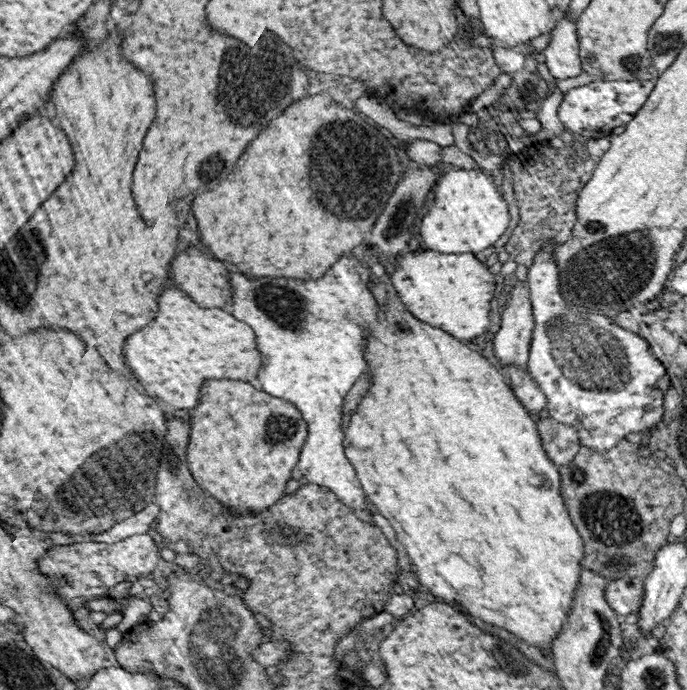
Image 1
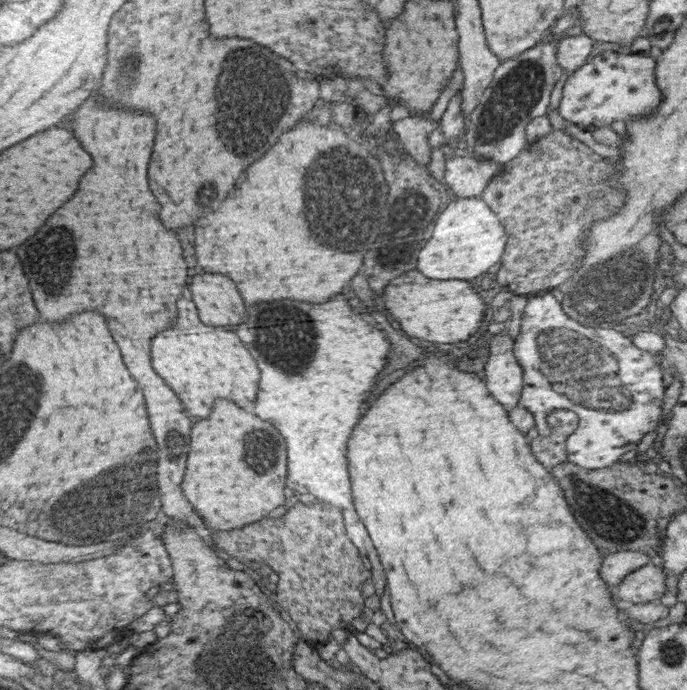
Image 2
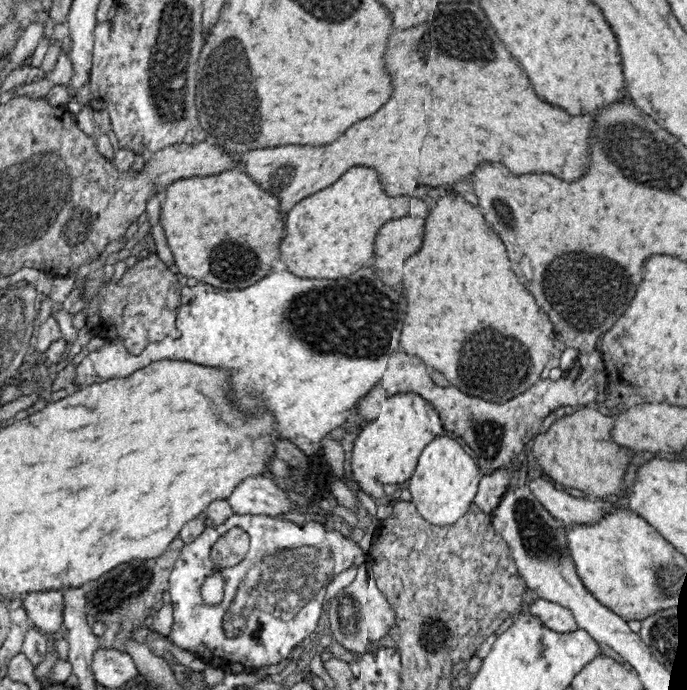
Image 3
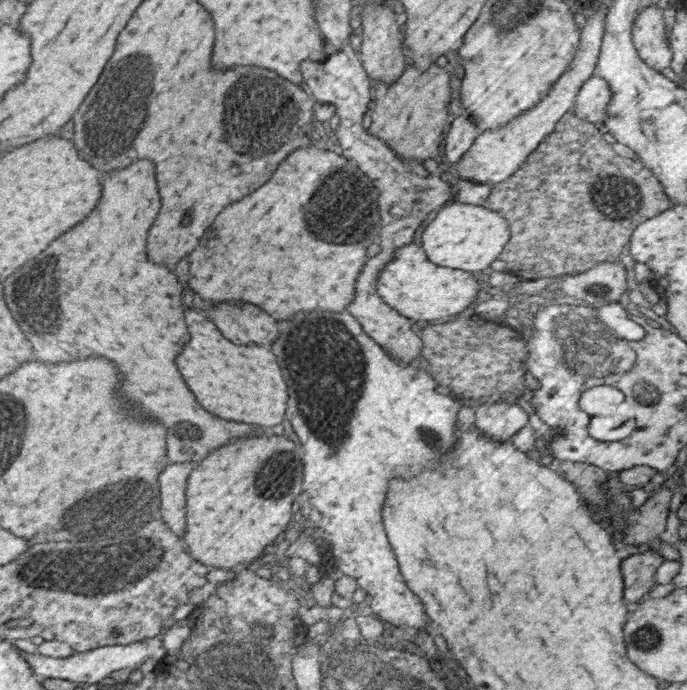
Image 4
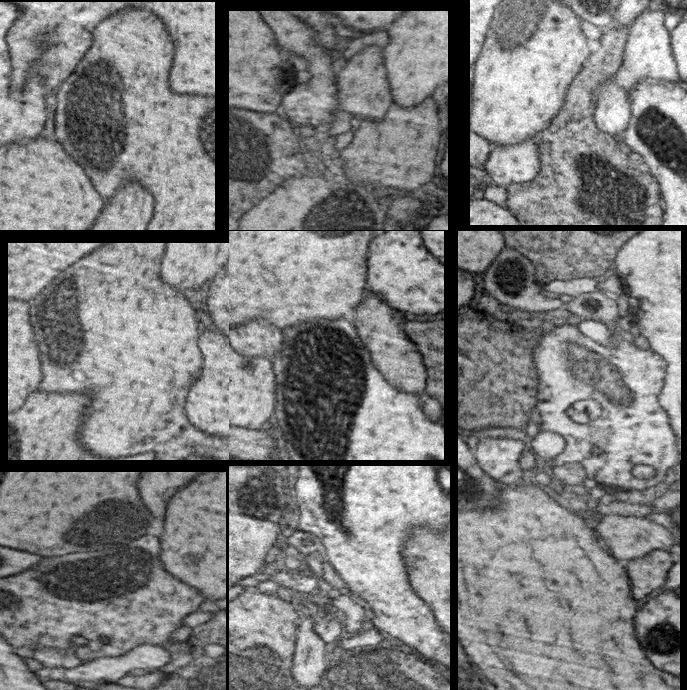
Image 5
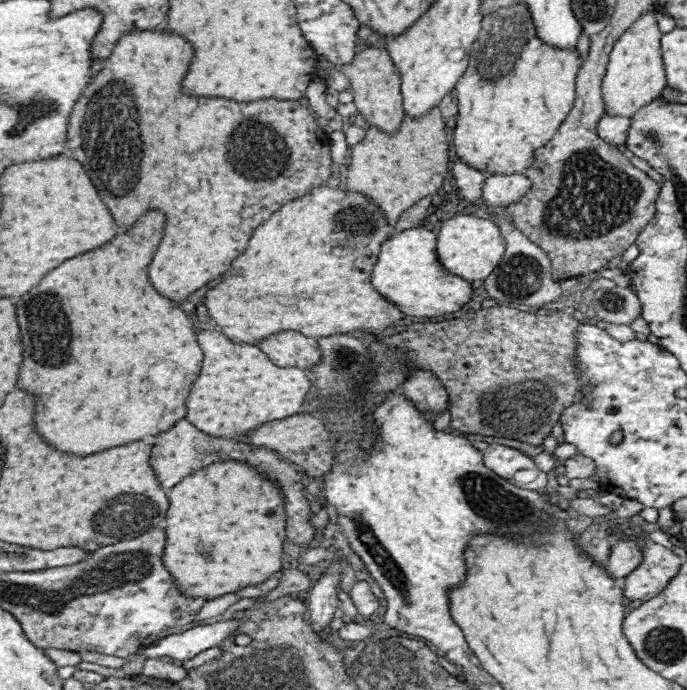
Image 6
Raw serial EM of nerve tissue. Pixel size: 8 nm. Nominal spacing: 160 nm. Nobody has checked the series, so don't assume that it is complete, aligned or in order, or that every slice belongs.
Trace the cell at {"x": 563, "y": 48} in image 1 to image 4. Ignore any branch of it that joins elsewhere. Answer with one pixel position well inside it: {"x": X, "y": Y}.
{"x": 593, "y": 95}

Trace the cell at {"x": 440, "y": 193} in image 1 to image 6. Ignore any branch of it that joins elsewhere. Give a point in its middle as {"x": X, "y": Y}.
{"x": 469, "y": 246}

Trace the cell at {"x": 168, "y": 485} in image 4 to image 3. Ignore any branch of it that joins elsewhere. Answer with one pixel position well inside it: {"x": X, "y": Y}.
{"x": 29, "y": 188}

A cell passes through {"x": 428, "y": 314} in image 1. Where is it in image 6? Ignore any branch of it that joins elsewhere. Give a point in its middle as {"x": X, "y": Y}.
{"x": 407, "y": 272}

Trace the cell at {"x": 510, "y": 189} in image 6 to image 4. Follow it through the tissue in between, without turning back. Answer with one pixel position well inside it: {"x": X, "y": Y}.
{"x": 495, "y": 155}

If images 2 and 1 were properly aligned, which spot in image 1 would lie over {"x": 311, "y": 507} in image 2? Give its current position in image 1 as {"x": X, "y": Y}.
{"x": 321, "y": 494}

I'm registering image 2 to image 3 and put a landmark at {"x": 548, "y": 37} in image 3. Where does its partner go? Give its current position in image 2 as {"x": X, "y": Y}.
{"x": 31, "y": 199}

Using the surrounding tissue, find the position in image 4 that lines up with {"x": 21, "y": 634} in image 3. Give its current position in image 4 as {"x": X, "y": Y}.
{"x": 657, "y": 601}

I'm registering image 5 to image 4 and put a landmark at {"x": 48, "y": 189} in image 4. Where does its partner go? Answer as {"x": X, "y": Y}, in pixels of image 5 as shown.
{"x": 41, "y": 180}

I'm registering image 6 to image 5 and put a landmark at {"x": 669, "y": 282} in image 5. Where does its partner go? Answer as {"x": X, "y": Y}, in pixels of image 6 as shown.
{"x": 679, "y": 274}

